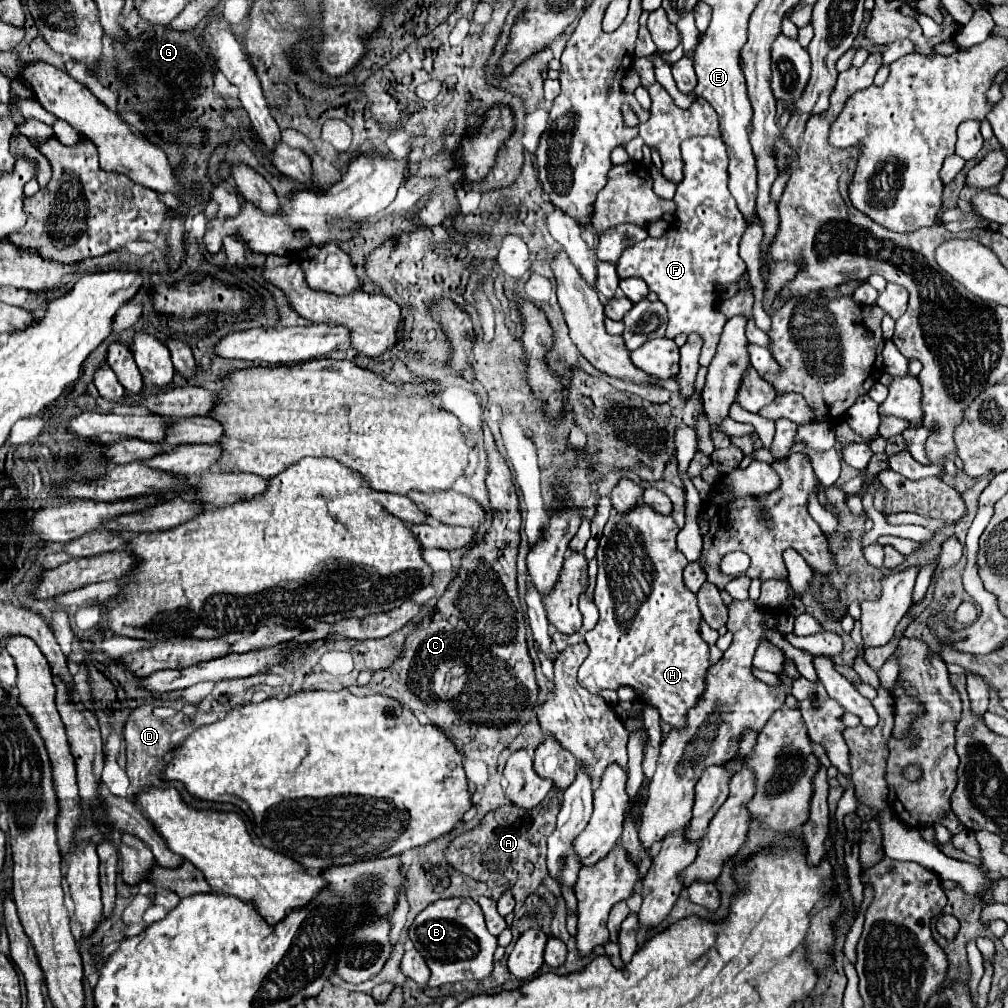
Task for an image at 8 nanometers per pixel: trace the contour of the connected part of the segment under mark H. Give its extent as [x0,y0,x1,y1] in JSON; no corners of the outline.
[578,500,712,730]

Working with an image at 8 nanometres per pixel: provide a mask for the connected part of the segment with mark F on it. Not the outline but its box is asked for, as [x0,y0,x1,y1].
[618,138,746,366]

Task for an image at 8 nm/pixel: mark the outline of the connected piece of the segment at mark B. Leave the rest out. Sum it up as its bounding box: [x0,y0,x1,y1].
[408,898,498,988]

